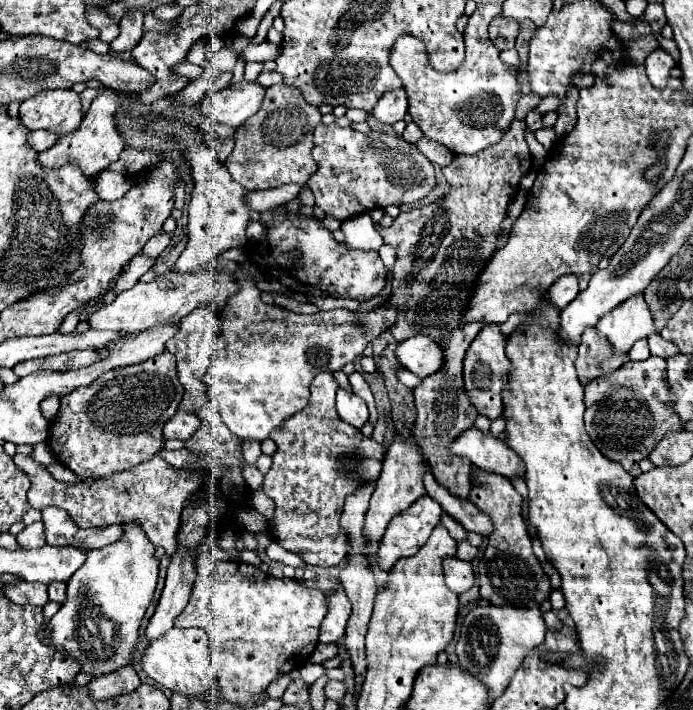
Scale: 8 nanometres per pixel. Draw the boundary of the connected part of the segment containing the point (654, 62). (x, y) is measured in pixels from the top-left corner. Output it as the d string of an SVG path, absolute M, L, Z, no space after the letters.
M656 50L646 58L644 68L646 68L646 74L648 74L652 86L662 90L662 88L666 88L668 80L672 78L672 76L666 76L666 74L674 68L674 58L664 56L664 54L660 54L660 50Z

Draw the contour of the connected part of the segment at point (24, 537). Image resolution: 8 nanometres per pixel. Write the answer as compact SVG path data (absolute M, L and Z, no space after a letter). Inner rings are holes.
M34 522L34 524L26 526L16 536L16 540L18 540L20 548L40 548L40 546L44 546L46 540L44 540L44 526L42 526L42 522Z

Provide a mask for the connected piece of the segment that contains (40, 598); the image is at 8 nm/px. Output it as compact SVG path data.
M20 582L16 586L6 584L4 586L6 596L16 602L16 604L34 604L34 606L44 606L48 602L48 592L46 584L42 582Z

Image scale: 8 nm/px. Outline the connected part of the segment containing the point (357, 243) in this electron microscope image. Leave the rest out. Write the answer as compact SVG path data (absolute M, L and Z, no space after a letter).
M362 212L358 216L352 216L348 220L342 222L340 226L342 234L344 234L344 244L348 248L358 248L358 250L378 250L384 242L382 236L376 232L372 218Z

